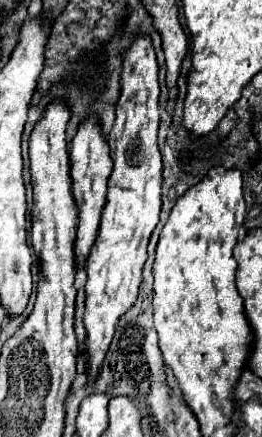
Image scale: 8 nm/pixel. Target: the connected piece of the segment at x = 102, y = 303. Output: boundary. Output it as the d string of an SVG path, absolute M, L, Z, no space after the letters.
M137 36L123 60L121 96L115 110L115 124L109 136L113 172L109 176L107 204L101 218L97 242L87 260L87 358L93 380L113 340L115 324L137 300L141 270L147 260L147 244L161 212L161 152L157 148L159 128L159 82L157 58L149 36Z

